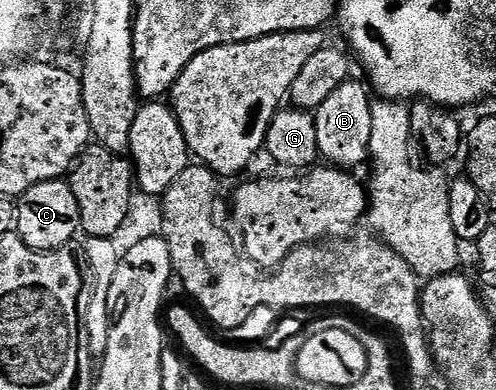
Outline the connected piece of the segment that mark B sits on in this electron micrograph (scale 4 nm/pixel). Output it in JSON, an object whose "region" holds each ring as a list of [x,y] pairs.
{"region":[[[349,79],[341,83],[341,87],[337,87],[337,91],[333,91],[333,95],[329,95],[329,99],[325,99],[325,103],[321,103],[321,107],[314,110],[320,158],[328,166],[348,171],[354,170],[354,165],[359,165],[362,161],[364,164],[370,158],[369,139],[373,135],[373,97],[362,80],[355,80]]]}

